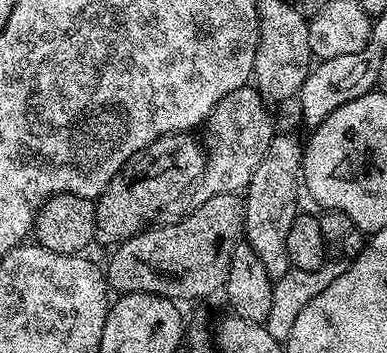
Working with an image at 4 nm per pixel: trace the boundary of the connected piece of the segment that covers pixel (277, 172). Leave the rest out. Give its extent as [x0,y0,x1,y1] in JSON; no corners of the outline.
[244,136,303,280]

